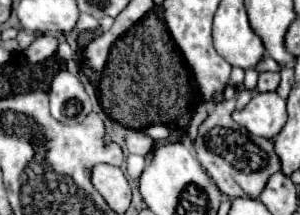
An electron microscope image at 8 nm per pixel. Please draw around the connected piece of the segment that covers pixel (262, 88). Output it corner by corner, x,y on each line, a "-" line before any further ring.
259,73
259,81
257,81
259,93
275,91
277,85
279,85
279,75
277,73

